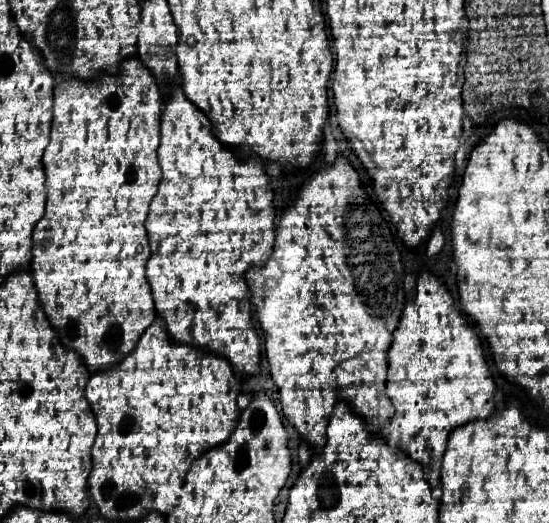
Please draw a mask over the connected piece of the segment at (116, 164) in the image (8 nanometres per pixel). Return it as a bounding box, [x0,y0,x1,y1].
[31,56,161,374]

